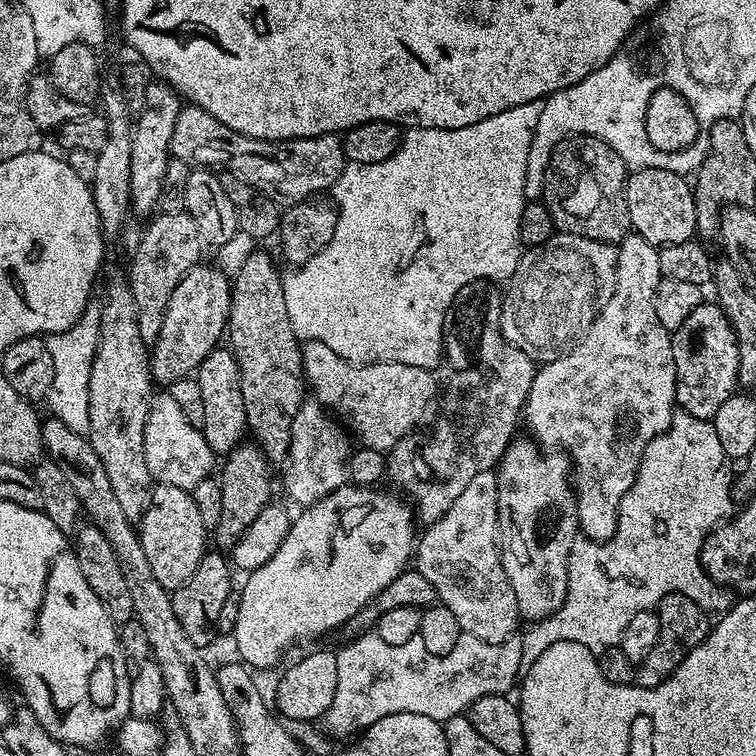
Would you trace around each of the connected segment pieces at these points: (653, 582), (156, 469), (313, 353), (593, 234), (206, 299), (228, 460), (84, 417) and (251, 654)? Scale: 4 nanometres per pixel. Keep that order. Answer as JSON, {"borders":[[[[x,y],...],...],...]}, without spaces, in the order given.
{"borders":[[[[683,410],[673,411],[672,425],[662,435],[654,437],[650,442],[650,446],[646,446],[646,450],[642,454],[640,469],[634,478],[634,486],[630,486],[630,490],[626,490],[626,494],[620,503],[618,522],[616,523],[614,534],[609,540],[603,542],[587,538],[577,539],[576,545],[572,547],[568,555],[568,589],[566,590],[566,598],[562,602],[562,606],[554,614],[547,616],[545,620],[537,620],[529,623],[527,625],[528,629],[526,629],[527,627],[523,629],[523,632],[525,632],[522,653],[529,662],[540,657],[542,650],[550,650],[550,646],[554,646],[554,642],[578,642],[582,646],[589,648],[591,652],[597,654],[603,652],[606,648],[617,647],[622,638],[622,630],[626,630],[626,625],[630,623],[630,618],[634,618],[634,614],[638,614],[639,612],[653,611],[656,605],[659,604],[660,599],[666,594],[674,594],[675,592],[682,594],[712,614],[727,612],[734,603],[733,593],[729,589],[715,584],[706,574],[706,570],[700,561],[700,551],[709,532],[713,528],[725,523],[734,512],[732,480],[730,479],[730,475],[728,476],[728,464],[730,464],[730,458],[722,450],[722,442],[718,442],[718,434],[714,430],[711,420],[699,420],[698,418],[694,418],[689,412]]],[[[167,394],[157,395],[146,414],[144,435],[146,466],[156,484],[169,484],[179,488],[192,489],[198,482],[209,479],[214,472],[214,453],[206,442],[203,431],[195,428],[182,414],[178,402]]],[[[317,340],[303,345],[302,359],[304,379],[316,403],[339,417],[363,447],[385,454],[391,453],[395,449],[392,447],[423,418],[428,403],[431,400],[433,403],[438,392],[437,377],[427,368],[405,364],[352,364]]],[[[570,136],[552,151],[544,168],[542,201],[559,231],[619,245],[632,232],[624,193],[629,175],[622,158],[605,140]]],[[[207,262],[194,265],[182,277],[174,294],[170,294],[160,333],[156,335],[150,348],[152,379],[157,385],[167,386],[178,382],[178,378],[192,376],[206,358],[206,354],[218,347],[228,327],[231,297],[229,277],[224,277]]],[[[242,442],[234,451],[223,457],[224,465],[219,465],[218,479],[222,490],[222,518],[218,518],[214,529],[214,544],[217,549],[231,550],[246,534],[246,526],[262,514],[264,507],[273,499],[272,482],[268,474],[269,457],[255,442]]],[[[87,304],[71,330],[49,335],[47,341],[50,358],[54,358],[54,383],[48,391],[47,411],[66,422],[70,430],[86,434],[90,430],[90,366],[100,341],[100,304]]],[[[348,482],[318,502],[307,505],[301,511],[304,513],[289,523],[288,533],[282,538],[270,562],[247,573],[245,580],[248,581],[238,592],[240,605],[234,639],[235,655],[249,669],[272,668],[283,658],[284,651],[294,647],[299,640],[312,640],[323,632],[347,625],[353,616],[357,616],[383,588],[390,586],[390,582],[394,582],[394,578],[409,567],[414,556],[414,541],[418,536],[414,513],[395,491],[383,492],[381,488]]]]}

